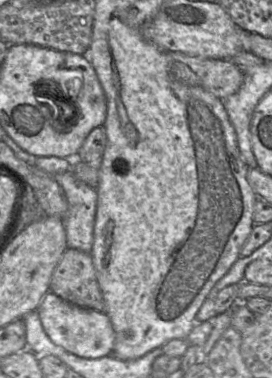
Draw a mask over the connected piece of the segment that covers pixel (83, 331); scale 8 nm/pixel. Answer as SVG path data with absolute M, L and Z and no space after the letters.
M52 291L45 294L36 311L50 340L66 351L89 359L112 354L115 332L105 312L76 306L63 300Z

